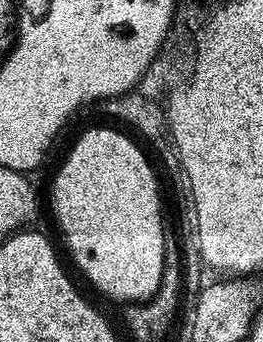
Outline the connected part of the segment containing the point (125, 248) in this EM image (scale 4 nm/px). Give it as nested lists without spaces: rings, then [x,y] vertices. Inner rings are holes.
[[[92,127],[77,137],[52,179],[52,211],[77,269],[102,294],[112,299],[143,301],[152,298],[160,287],[164,272],[166,244],[164,215],[160,212],[160,183],[151,161],[139,147],[141,144],[131,134],[112,127]]]

